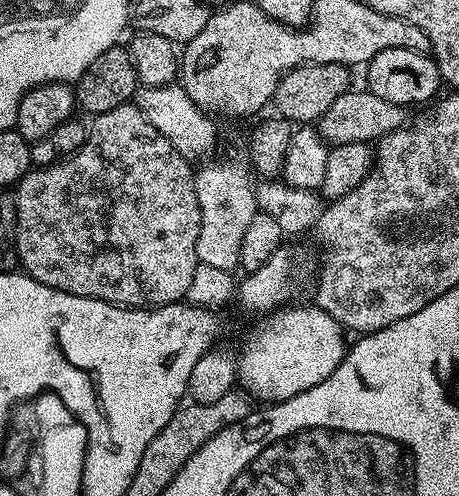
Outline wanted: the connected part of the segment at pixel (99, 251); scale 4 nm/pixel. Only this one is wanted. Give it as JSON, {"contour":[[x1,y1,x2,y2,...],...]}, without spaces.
{"contour":[[126,104,119,108,111,108,111,112,103,112,92,119,89,126,89,136,78,148,76,154,53,163,52,166,30,169,28,174,16,183,17,196,17,261,20,269,29,277,39,280,56,290,67,292,71,296,94,298,104,302,112,302,114,306,130,308,148,308,150,306,166,306,169,302,182,301,191,288,191,280,195,280,195,272,199,265,197,260,197,245,199,244,199,200,195,192,194,167,179,152,173,150,173,145,139,112,135,104]]}

